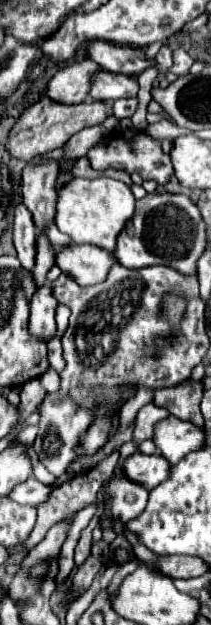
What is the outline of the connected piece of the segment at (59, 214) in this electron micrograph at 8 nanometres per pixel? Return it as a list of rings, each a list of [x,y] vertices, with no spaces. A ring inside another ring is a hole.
[[[74,177],[56,189],[56,225],[62,233],[70,235],[74,243],[90,243],[100,249],[112,251],[118,231],[126,225],[126,221],[134,213],[134,195],[132,191],[116,179],[110,177],[96,177],[96,179],[82,179]]]

